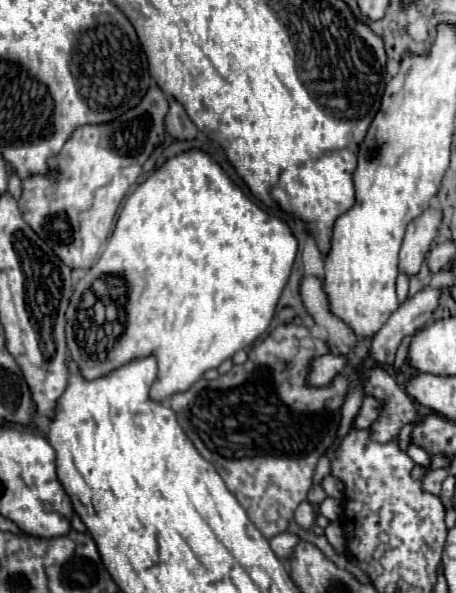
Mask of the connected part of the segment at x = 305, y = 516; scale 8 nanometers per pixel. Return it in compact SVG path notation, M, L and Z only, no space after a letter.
M301 502L301 504L297 506L297 510L295 510L295 522L297 522L299 526L303 526L305 530L313 526L315 514L313 514L313 508L311 508L309 502Z

